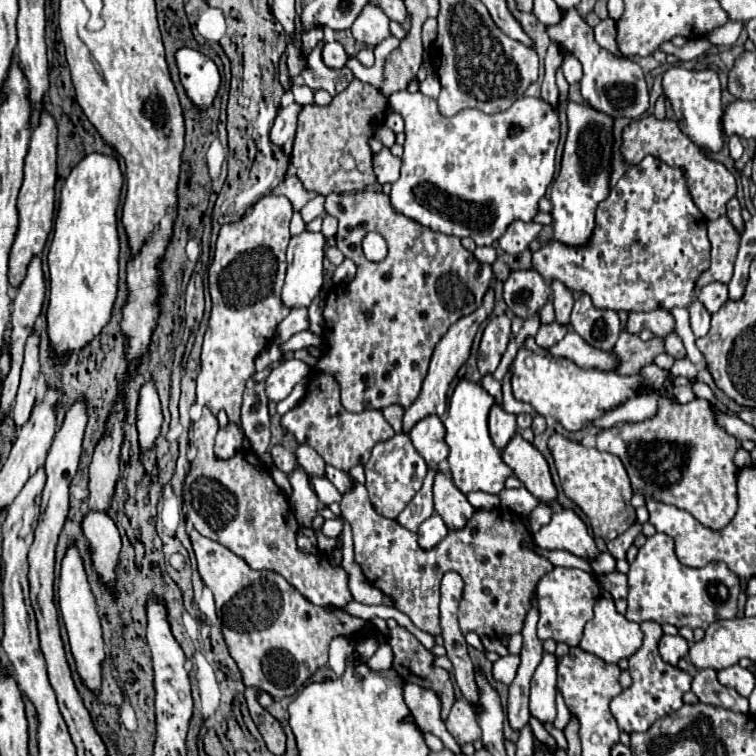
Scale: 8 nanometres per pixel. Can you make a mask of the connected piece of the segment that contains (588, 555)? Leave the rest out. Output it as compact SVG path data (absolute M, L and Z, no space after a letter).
M563 509L553 513L549 525L541 527L535 533L535 541L541 549L555 551L555 549L565 549L577 557L583 559L597 559L599 549L589 535L587 525L575 515L571 509Z

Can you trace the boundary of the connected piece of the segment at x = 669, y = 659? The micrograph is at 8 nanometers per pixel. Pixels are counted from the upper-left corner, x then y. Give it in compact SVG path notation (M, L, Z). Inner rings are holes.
M663 635L659 641L659 653L663 657L665 663L677 667L679 659L683 659L687 655L689 647L687 641L681 635Z

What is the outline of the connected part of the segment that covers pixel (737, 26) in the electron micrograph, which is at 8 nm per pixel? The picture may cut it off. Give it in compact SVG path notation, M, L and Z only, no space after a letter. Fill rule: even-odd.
M729 21L725 27L715 29L707 39L719 47L731 47L739 39L741 31L743 31L743 21Z

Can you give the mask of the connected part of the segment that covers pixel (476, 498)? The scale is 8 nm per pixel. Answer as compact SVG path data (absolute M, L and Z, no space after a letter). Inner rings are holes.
M475 491L475 493L469 493L471 495L471 503L476 510L484 509L490 510L493 507L499 507L500 501L497 495L491 495L491 493L483 493L483 491Z

